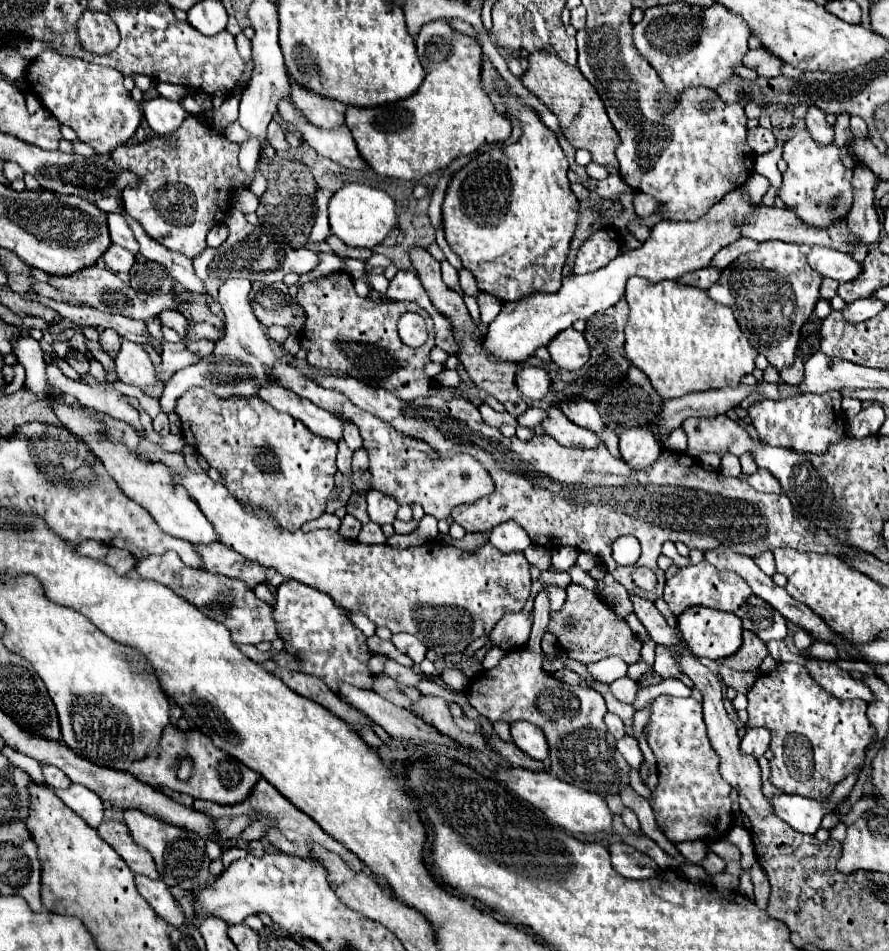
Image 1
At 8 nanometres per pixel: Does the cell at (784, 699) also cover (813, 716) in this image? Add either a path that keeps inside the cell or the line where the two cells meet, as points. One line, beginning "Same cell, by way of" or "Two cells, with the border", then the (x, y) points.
Same cell, by way of (804, 714)

